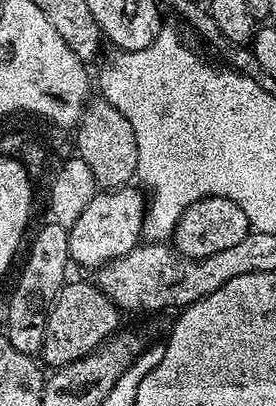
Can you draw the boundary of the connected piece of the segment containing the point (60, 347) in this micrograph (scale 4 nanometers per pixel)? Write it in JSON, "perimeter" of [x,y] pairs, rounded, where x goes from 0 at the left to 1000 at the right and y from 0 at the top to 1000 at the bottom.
{"perimeter":[[[250,692],[203,729],[203,746],[174,773],[167,837],[152,865],[152,882],[178,892],[178,904],[236,901],[312,877],[438,810],[438,766],[362,717],[359,704],[319,695]]]}

